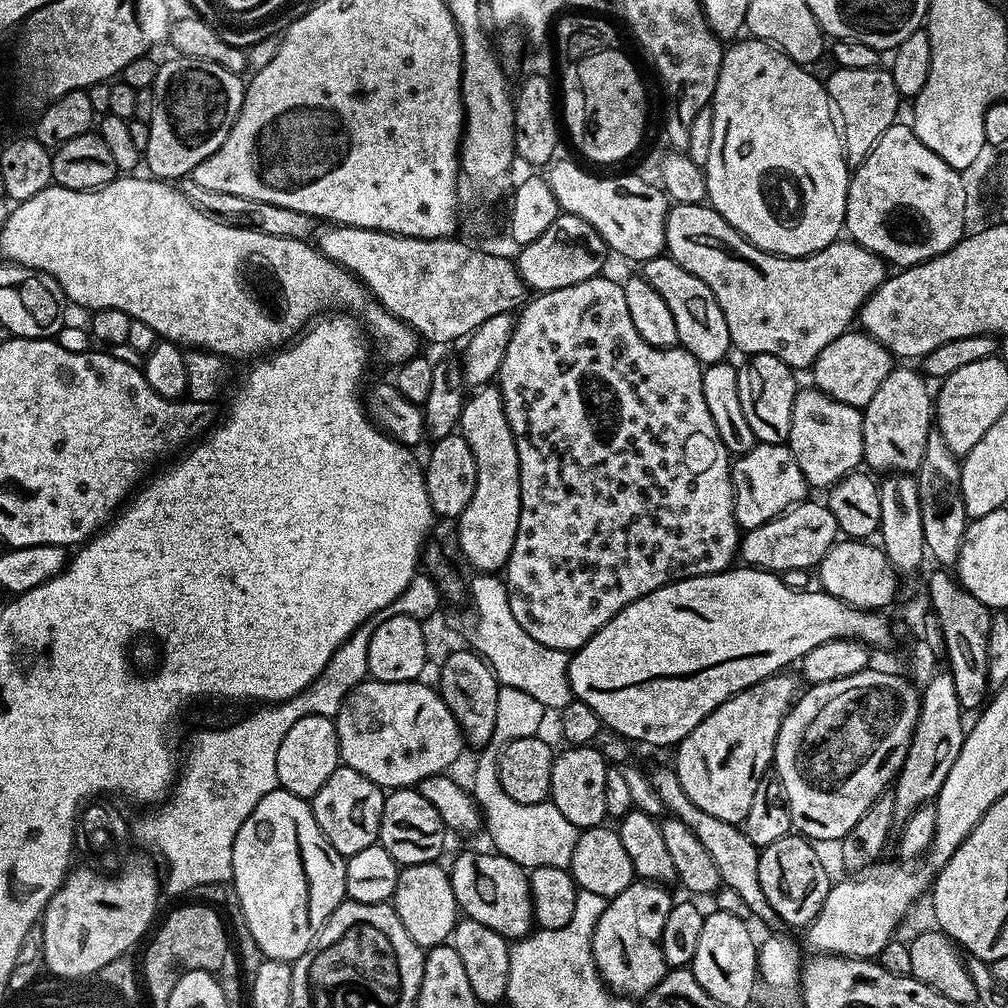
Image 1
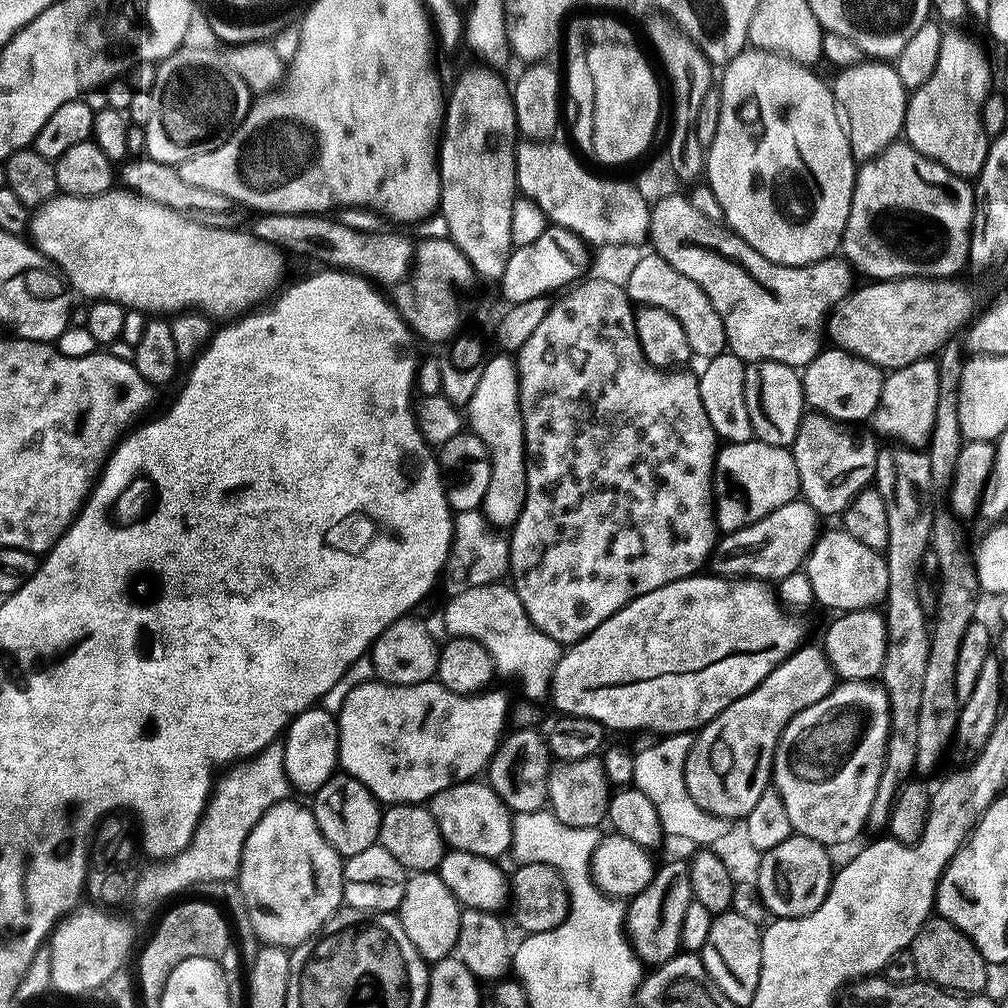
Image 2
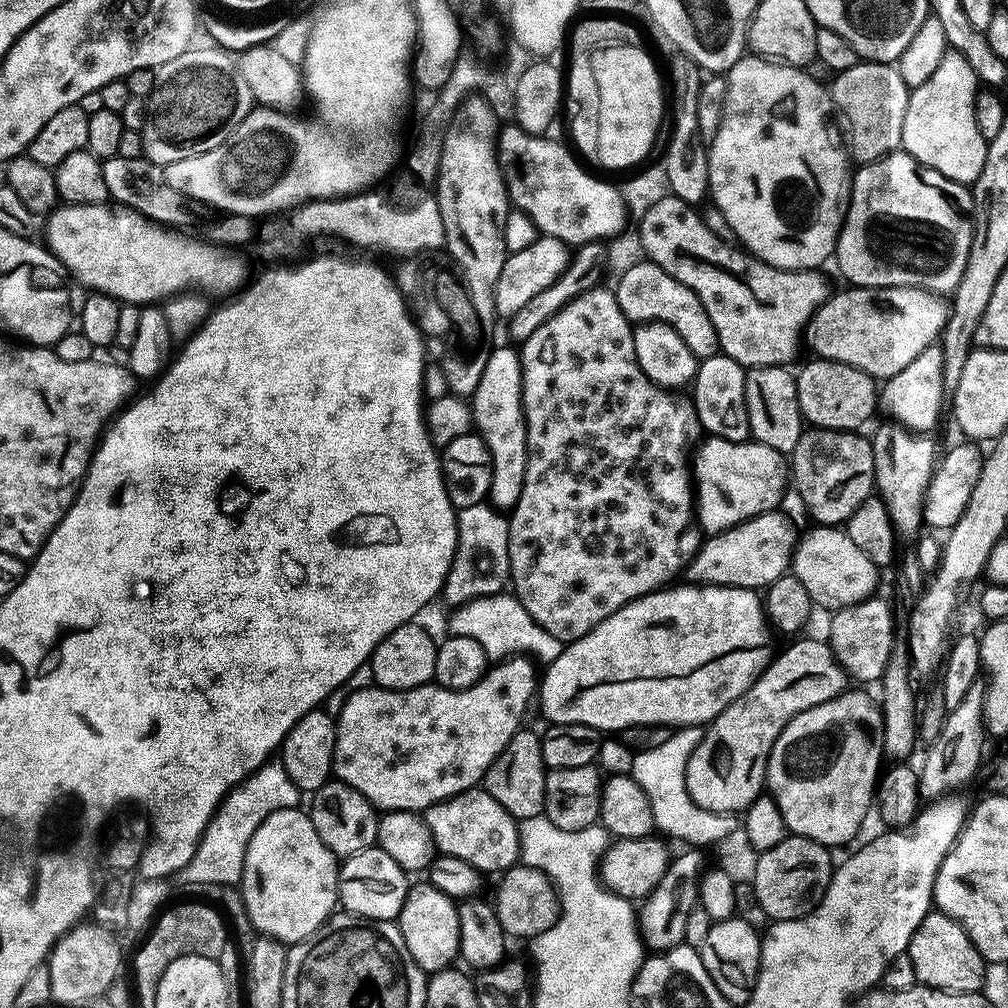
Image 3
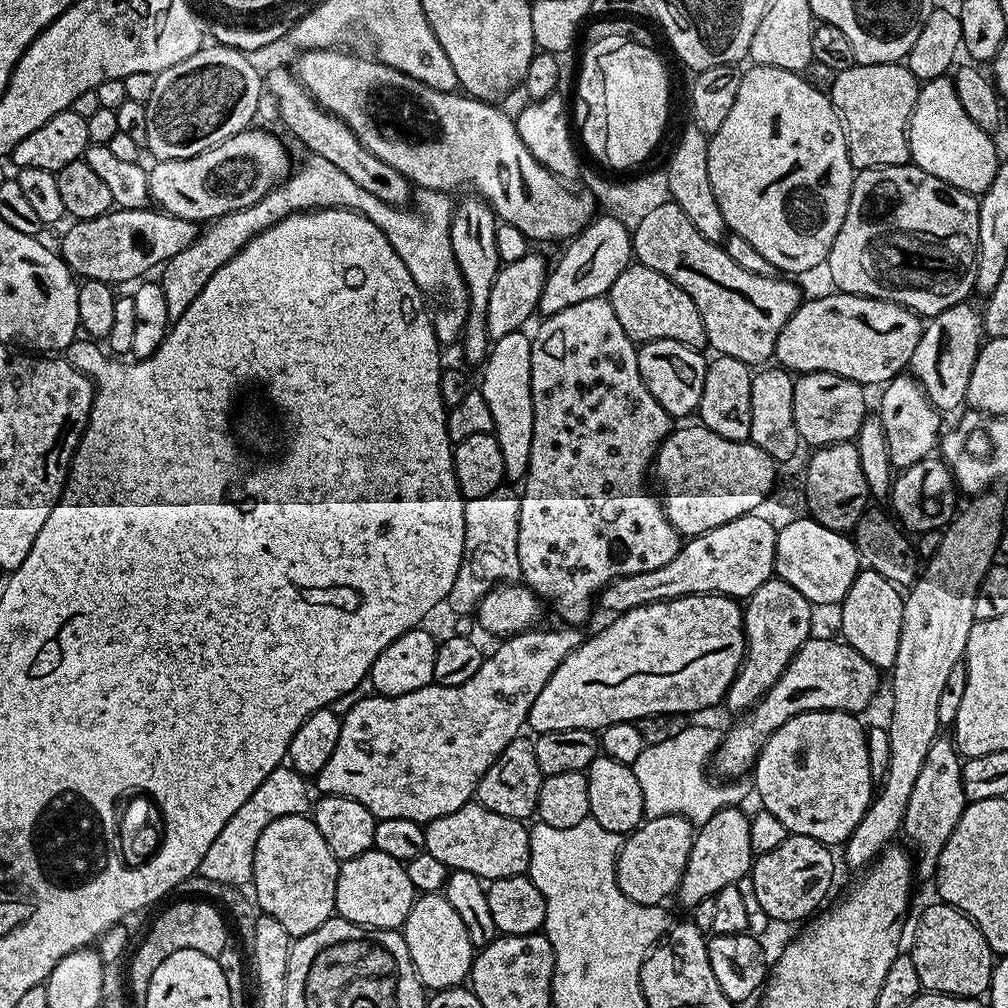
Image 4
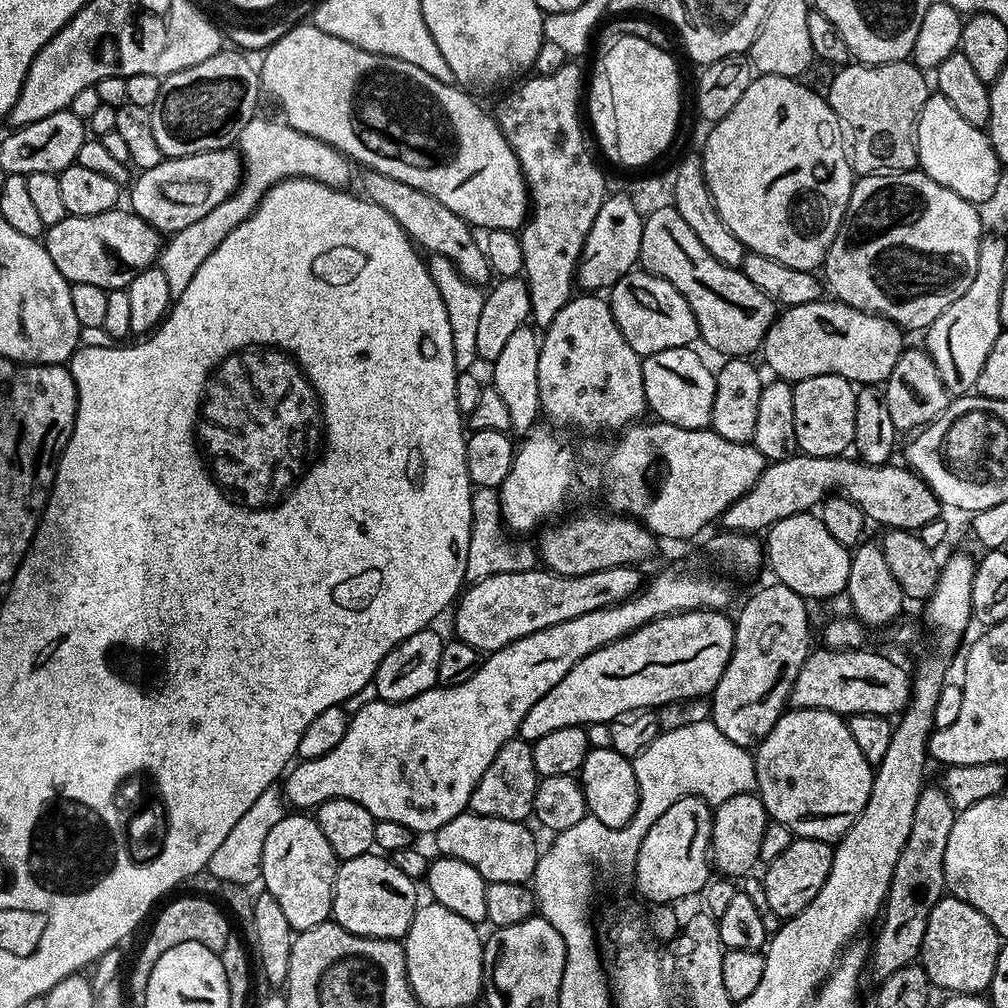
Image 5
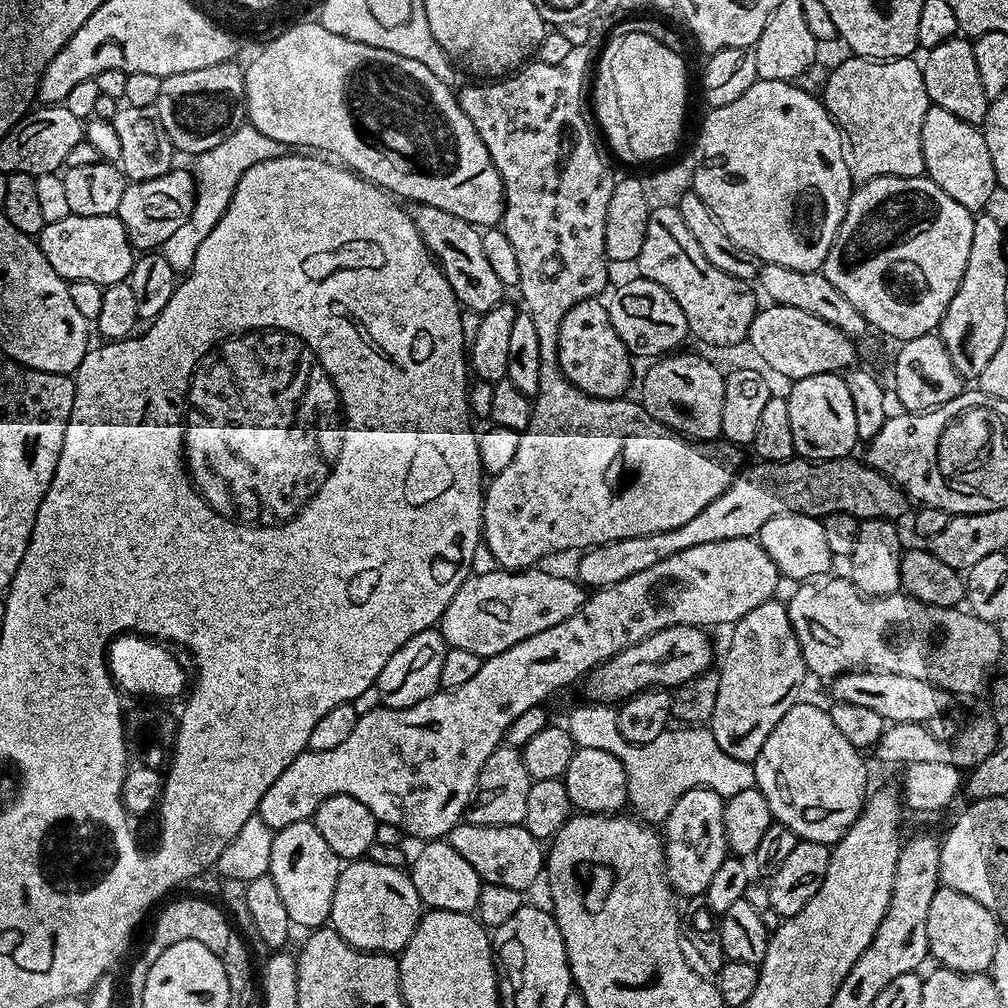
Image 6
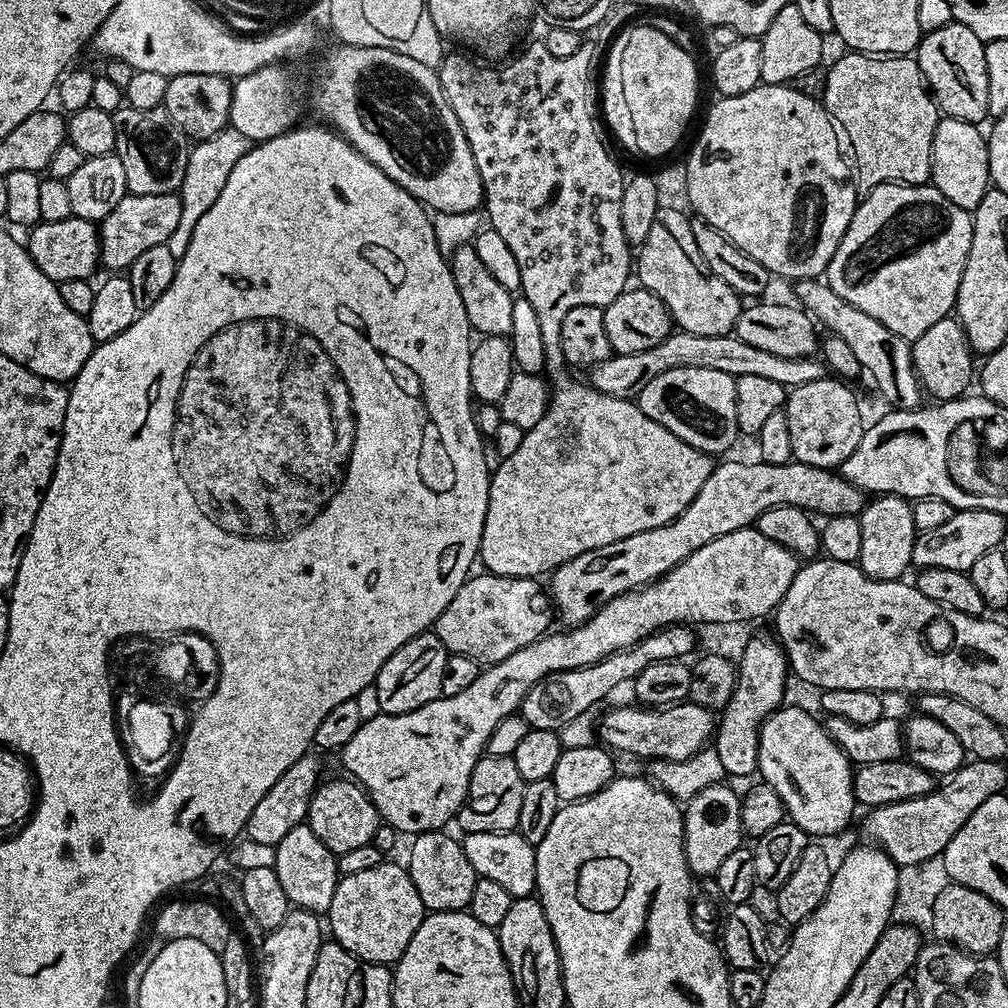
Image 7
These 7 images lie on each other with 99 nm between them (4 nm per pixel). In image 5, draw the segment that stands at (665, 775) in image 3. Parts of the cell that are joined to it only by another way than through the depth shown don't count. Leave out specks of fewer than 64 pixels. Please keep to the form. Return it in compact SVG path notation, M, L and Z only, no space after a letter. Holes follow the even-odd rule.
M712 719L678 726L661 731L648 748L642 749L632 760L634 774L641 777L638 794L648 796L647 776L656 776L656 809L650 814L652 820L662 818L674 802L683 796L700 796L715 806L734 798L734 794L756 792L756 757L742 746L734 746Z

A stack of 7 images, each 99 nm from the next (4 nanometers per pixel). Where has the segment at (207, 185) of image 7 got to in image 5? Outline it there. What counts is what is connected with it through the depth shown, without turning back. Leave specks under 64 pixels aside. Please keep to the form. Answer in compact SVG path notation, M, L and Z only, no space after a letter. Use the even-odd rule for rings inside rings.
M263 114L253 116L250 122L242 130L238 141L238 151L244 165L244 175L239 188L234 195L226 198L210 214L198 218L198 222L190 222L182 230L171 233L166 243L159 249L158 266L162 274L166 274L166 282L170 282L170 290L173 297L180 296L186 286L190 286L190 278L210 258L212 251L218 247L245 218L260 205L261 198L282 180L299 178L302 180L317 180L331 188L347 189L348 167L350 161L344 153L337 148L332 148L326 142L318 138L310 138L308 134L302 134L294 130L283 119L267 120Z

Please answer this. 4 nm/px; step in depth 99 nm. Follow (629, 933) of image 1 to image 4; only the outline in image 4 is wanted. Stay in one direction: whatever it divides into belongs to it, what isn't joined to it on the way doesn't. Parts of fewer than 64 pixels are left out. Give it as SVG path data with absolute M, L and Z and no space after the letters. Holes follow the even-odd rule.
M729 806L718 810L718 814L714 814L714 818L710 818L705 824L699 825L698 831L693 835L690 858L686 862L686 870L682 874L678 889L678 897L680 896L681 902L685 904L685 909L691 910L696 907L698 902L713 899L716 893L722 891L726 886L740 884L751 873L754 859L750 846L751 819L749 813L744 813L744 810L740 806Z

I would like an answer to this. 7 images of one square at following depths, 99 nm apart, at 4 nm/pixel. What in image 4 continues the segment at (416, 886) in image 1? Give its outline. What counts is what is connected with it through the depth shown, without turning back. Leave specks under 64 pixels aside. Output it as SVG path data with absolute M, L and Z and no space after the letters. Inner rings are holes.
M440 892L417 895L410 914L403 922L402 935L425 989L454 988L469 979L474 959L470 934L466 934L466 926L462 926L458 910L454 910Z

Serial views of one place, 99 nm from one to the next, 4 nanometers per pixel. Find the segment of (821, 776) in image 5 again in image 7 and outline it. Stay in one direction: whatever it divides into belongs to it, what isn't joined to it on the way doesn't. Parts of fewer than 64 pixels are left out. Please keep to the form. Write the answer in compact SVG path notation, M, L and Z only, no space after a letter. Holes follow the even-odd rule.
M781 706L760 727L760 749L758 750L758 769L763 783L769 784L782 798L787 819L800 827L809 837L832 836L840 832L852 820L852 811L858 808L852 778L854 765L847 754L837 746L825 730L823 723L806 710Z

